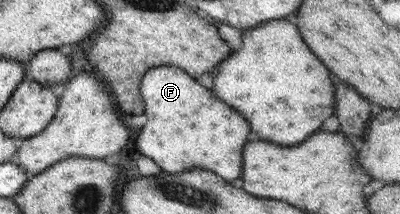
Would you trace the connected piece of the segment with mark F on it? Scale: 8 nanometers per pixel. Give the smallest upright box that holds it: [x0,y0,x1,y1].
[136,66,250,181]

